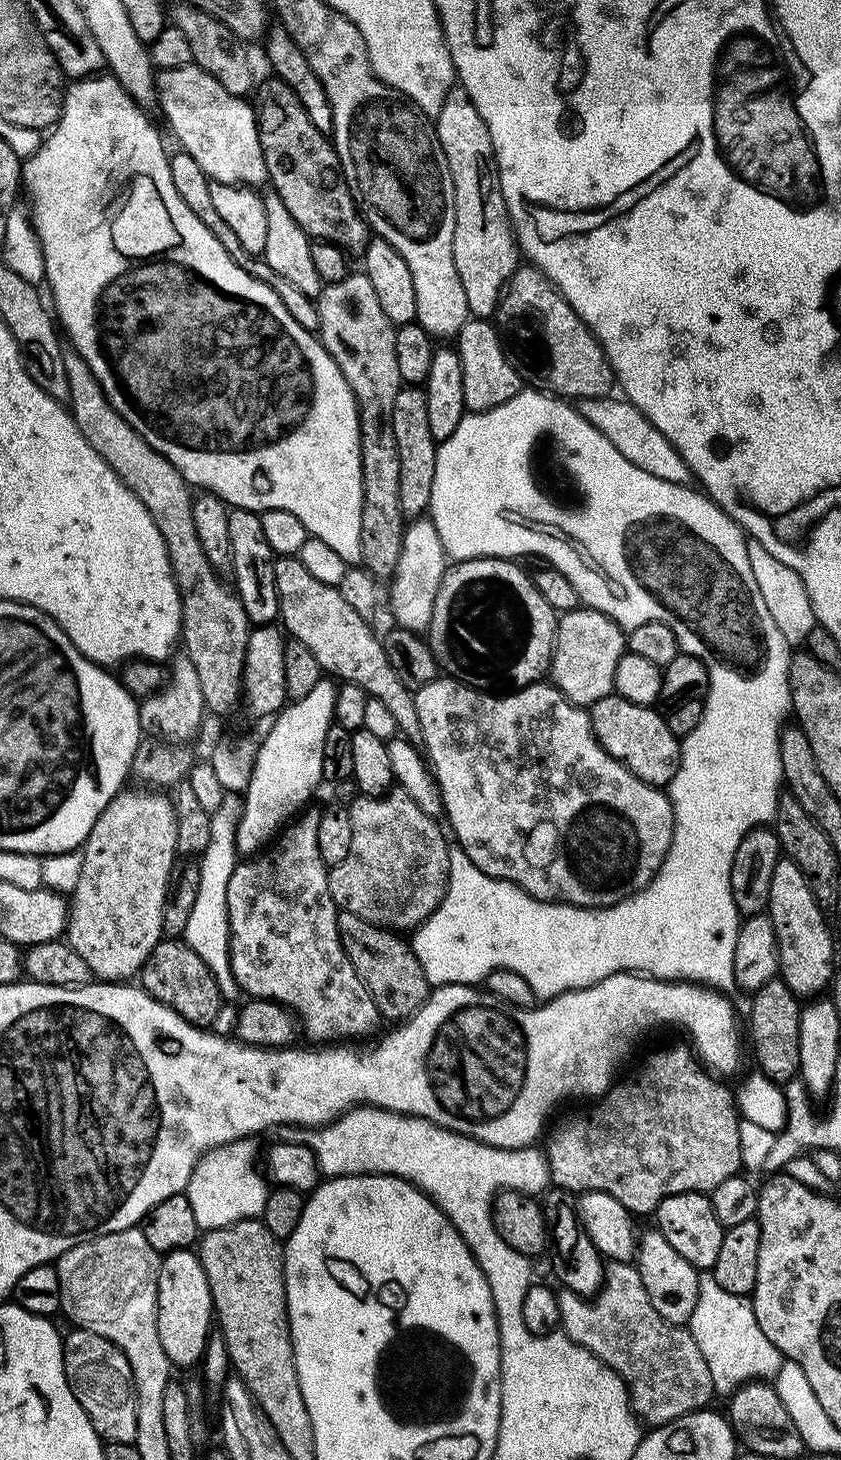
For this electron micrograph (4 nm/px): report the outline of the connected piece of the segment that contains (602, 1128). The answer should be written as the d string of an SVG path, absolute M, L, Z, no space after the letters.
M687 1043L656 1052L633 1080L621 1079L589 1108L572 1112L552 1132L546 1155L551 1183L565 1192L601 1192L618 1198L637 1217L655 1213L666 1198L683 1192L711 1194L726 1178L741 1171L739 1124L742 1119L733 1089L705 1068Z

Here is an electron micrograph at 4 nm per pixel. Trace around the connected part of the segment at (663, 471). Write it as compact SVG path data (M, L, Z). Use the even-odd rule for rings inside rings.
M606 395L577 401L576 409L628 462L663 481L689 485L694 473L671 442L637 407L623 397Z

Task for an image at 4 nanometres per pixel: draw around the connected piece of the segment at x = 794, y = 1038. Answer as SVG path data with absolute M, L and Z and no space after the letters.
M779 978L767 980L761 988L751 993L752 1009L748 1012L748 1024L752 1027L752 1046L756 1050L759 1071L773 1082L784 1082L797 1075L798 1022L801 1001L796 993Z

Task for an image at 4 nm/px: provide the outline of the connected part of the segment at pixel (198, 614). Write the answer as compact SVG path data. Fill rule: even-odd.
M75 350L64 353L64 365L66 366L66 382L70 386L70 394L67 403L70 405L72 419L75 420L80 433L90 442L90 446L103 458L106 463L115 470L117 478L123 482L131 492L136 495L146 506L150 518L154 518L154 526L158 526L158 534L162 534L162 542L166 542L166 554L170 558L172 573L176 579L176 585L180 591L180 634L182 637L183 651L194 662L194 670L198 670L198 682L202 686L202 698L204 707L209 713L217 712L224 716L232 712L242 700L244 686L244 659L246 658L246 644L250 625L246 610L242 610L242 602L236 597L235 591L228 588L225 581L210 566L206 560L206 554L198 542L198 533L194 530L194 499L193 489L188 481L182 478L182 474L168 461L158 450L150 447L146 441L122 418L120 412L110 406L102 386L94 378L94 374L86 366L86 362Z

